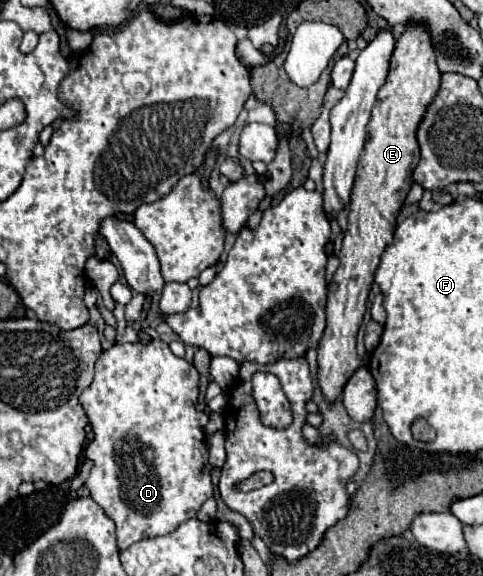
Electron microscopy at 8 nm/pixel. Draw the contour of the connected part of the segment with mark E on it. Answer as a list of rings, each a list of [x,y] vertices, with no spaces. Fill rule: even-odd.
[[[408,25],[396,41],[390,61],[386,85],[378,93],[378,101],[368,121],[368,143],[360,155],[356,181],[350,197],[348,229],[344,233],[340,267],[328,283],[326,329],[318,347],[318,385],[324,399],[332,405],[346,381],[360,367],[356,355],[356,335],[366,313],[366,301],[374,283],[374,271],[382,253],[392,243],[396,217],[412,187],[412,171],[420,161],[420,145],[416,129],[440,87],[440,69],[436,65],[430,33],[424,25]]]

